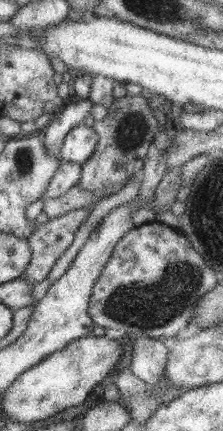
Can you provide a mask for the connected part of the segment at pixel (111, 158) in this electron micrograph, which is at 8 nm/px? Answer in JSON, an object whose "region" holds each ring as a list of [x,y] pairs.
{"region":[[[140,93],[114,98],[107,108],[108,111],[102,119],[93,121],[92,129],[96,132],[98,141],[92,155],[81,165],[77,182],[82,189],[95,195],[91,204],[83,205],[88,209],[94,207],[101,198],[117,192],[134,173],[141,170],[149,150],[152,149],[154,133],[159,129],[156,115]]]}

